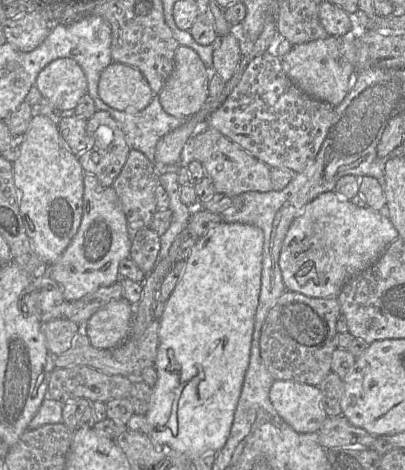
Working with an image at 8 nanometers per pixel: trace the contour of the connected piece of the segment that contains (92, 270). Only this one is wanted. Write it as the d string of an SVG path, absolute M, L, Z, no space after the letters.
M84 173L83 182L83 214L78 231L60 257L48 265L45 274L60 286L67 302L117 282L120 262L130 257L131 239L126 216L114 188L103 187L96 176L88 173Z

